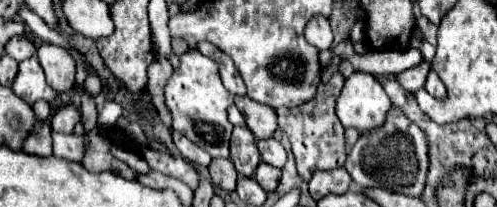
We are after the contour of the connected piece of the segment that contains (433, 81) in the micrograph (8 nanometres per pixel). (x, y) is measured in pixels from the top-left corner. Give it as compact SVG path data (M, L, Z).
M433 69L429 71L429 75L425 79L425 91L431 93L433 97L437 97L437 99L443 99L445 97L445 85L441 83L441 79L437 77L437 73Z

